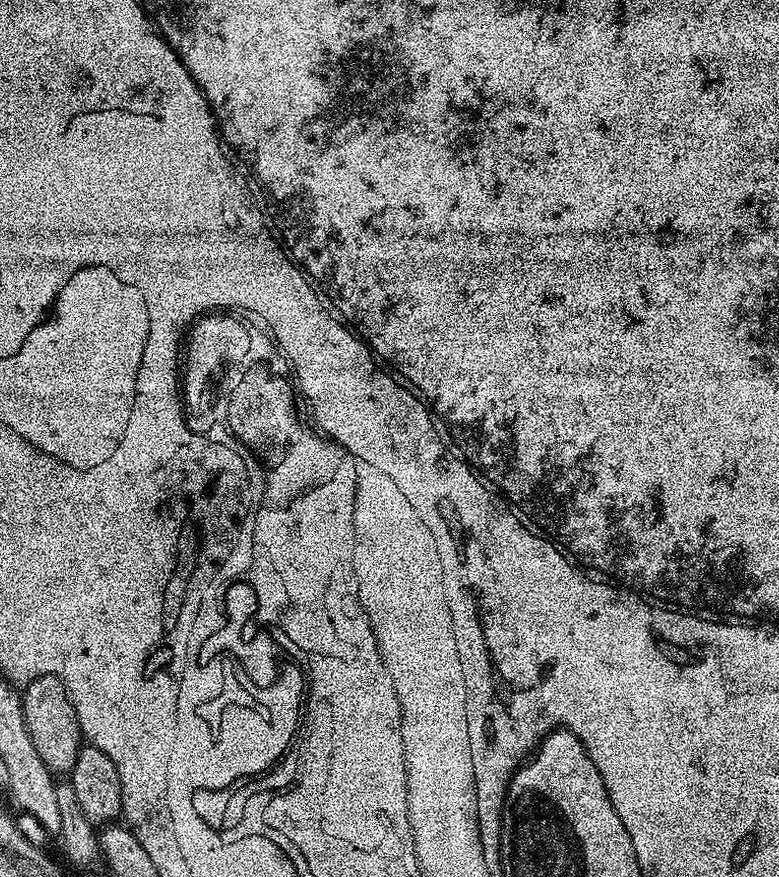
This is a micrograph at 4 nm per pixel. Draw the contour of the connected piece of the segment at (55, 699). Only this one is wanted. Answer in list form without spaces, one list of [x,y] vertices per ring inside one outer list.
[[[40,675],[32,679],[21,691],[21,704],[27,733],[43,764],[56,772],[71,771],[82,747],[82,737],[73,704],[70,703],[61,680],[56,675]]]

